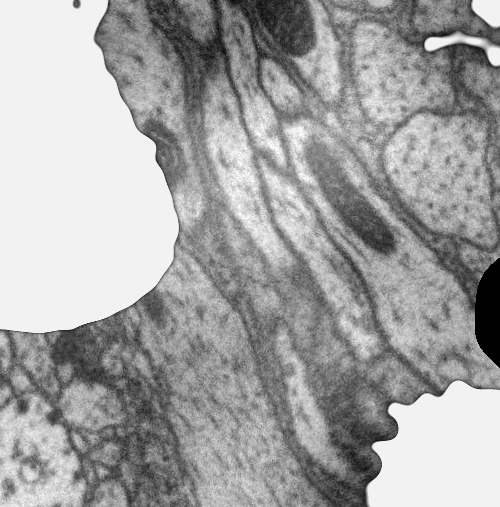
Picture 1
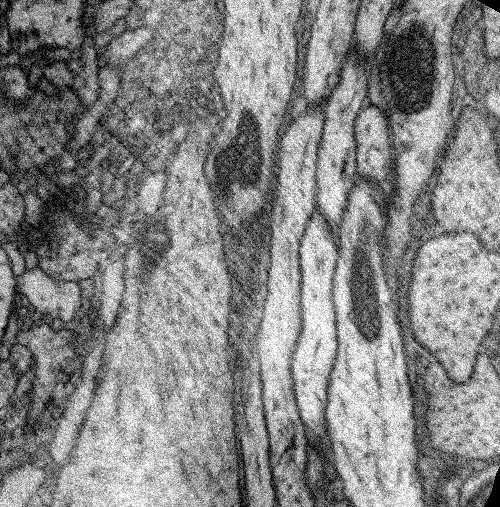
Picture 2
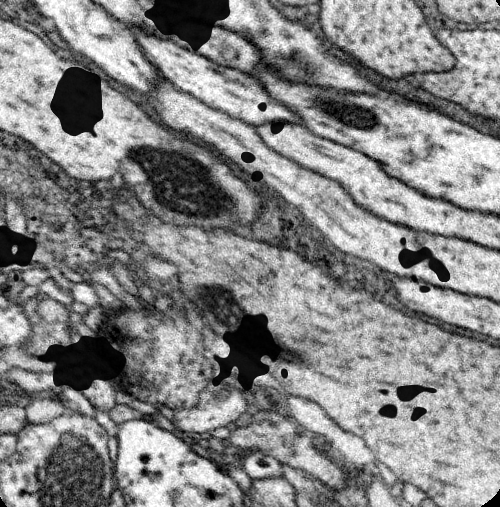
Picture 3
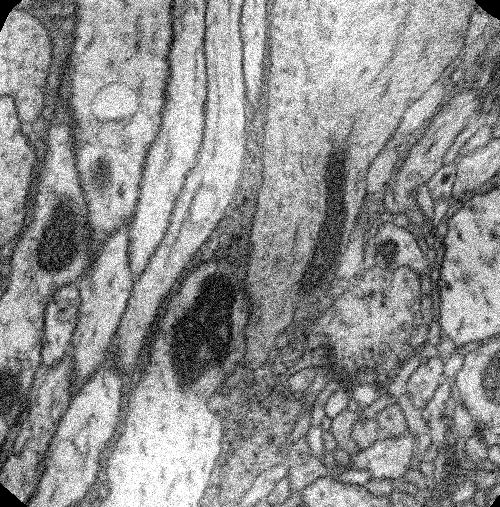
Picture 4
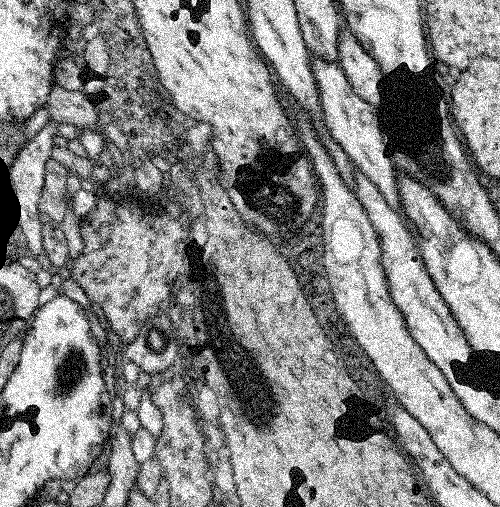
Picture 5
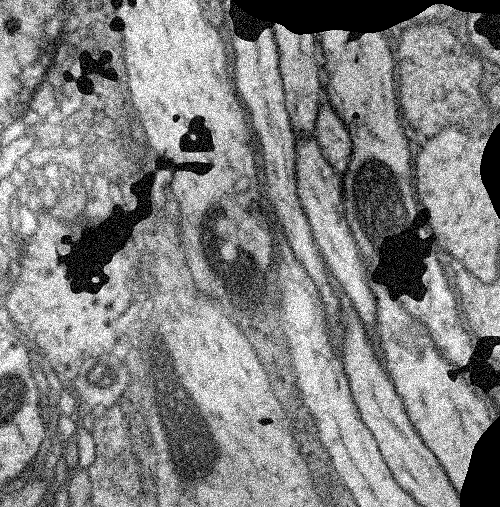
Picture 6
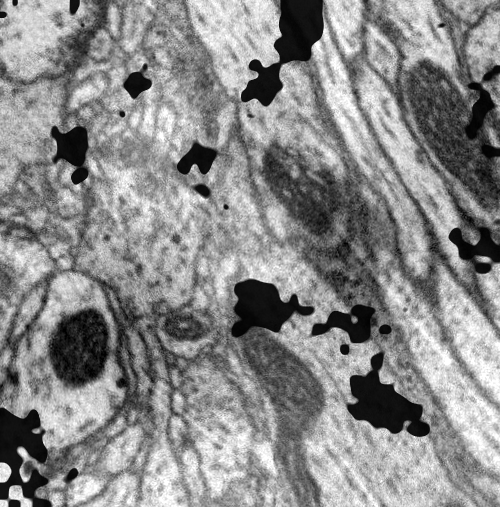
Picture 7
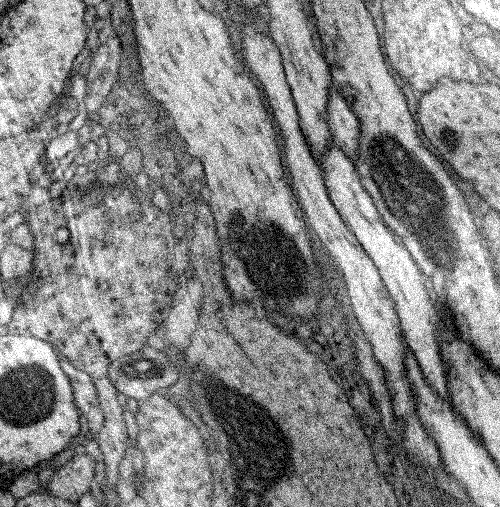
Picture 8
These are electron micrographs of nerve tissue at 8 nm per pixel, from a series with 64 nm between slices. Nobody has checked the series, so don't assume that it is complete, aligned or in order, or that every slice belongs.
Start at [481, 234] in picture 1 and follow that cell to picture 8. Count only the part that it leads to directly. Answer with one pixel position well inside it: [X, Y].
[466, 122]

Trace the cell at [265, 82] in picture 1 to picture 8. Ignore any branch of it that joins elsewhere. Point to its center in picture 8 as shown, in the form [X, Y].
[342, 123]

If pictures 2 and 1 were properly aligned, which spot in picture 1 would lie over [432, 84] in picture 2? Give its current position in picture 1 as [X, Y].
[307, 22]

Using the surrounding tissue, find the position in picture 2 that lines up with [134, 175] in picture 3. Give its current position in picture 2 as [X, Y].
[231, 131]

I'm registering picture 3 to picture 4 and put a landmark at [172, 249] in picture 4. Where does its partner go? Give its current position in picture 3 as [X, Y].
[284, 167]

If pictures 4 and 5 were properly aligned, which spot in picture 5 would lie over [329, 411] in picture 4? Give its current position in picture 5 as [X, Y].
[102, 173]

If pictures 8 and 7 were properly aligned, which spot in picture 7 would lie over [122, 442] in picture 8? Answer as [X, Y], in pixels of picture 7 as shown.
[169, 402]

